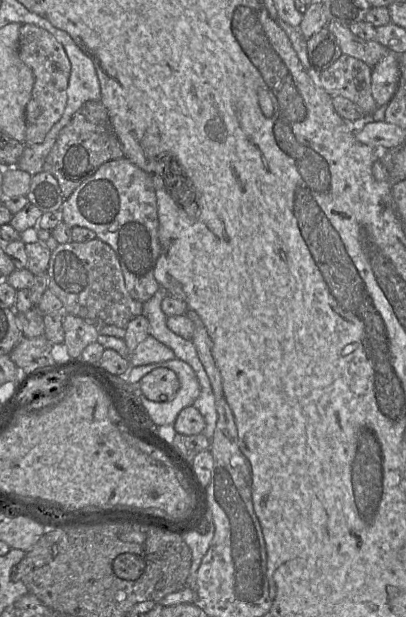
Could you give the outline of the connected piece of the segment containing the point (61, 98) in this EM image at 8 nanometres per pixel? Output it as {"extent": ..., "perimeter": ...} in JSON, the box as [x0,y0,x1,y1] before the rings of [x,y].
{"extent":[18,24,71,146],"perimeter":[[[21,24],[18,54],[21,61],[34,74],[34,86],[25,110],[25,144],[27,146],[41,143],[53,125],[61,118],[67,103],[71,63],[63,45],[47,30],[34,24]]]}

